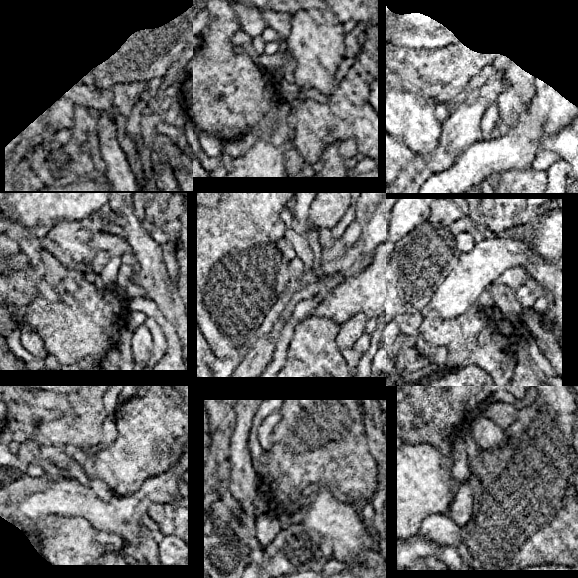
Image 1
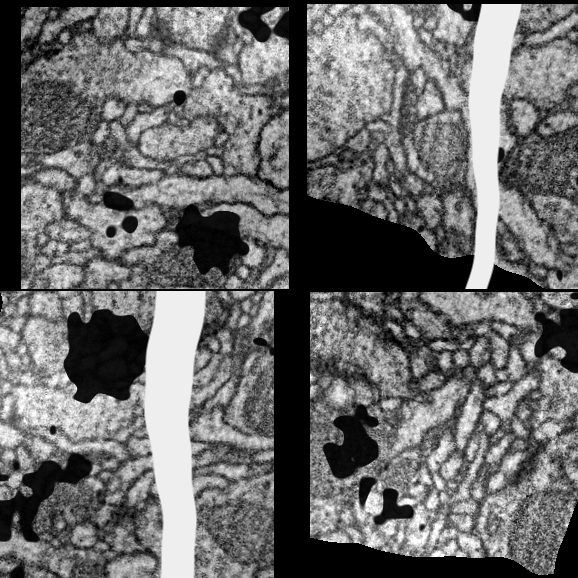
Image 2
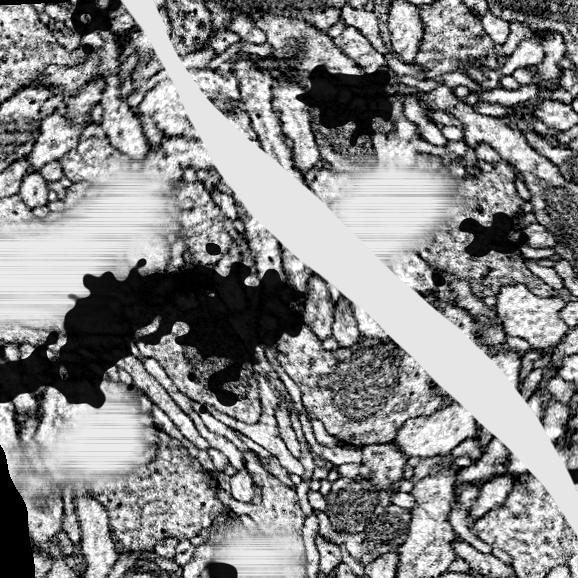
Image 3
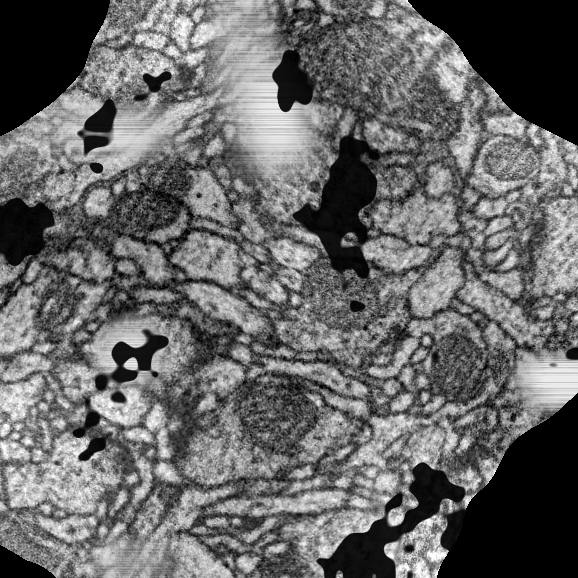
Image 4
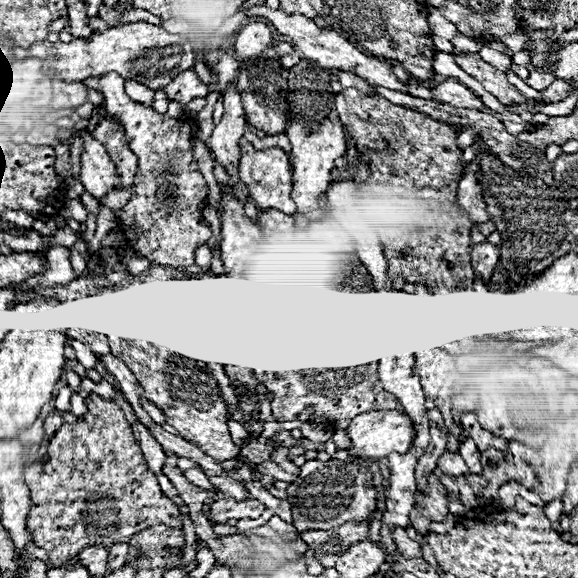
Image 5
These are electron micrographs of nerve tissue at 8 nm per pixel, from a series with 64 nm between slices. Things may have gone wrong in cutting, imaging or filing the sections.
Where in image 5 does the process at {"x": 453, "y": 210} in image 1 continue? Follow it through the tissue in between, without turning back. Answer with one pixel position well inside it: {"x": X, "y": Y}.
{"x": 252, "y": 40}

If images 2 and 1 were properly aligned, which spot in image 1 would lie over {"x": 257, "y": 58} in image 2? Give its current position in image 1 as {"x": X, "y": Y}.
{"x": 311, "y": 62}

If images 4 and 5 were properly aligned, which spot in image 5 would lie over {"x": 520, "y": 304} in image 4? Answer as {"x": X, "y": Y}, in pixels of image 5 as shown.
{"x": 413, "y": 527}

